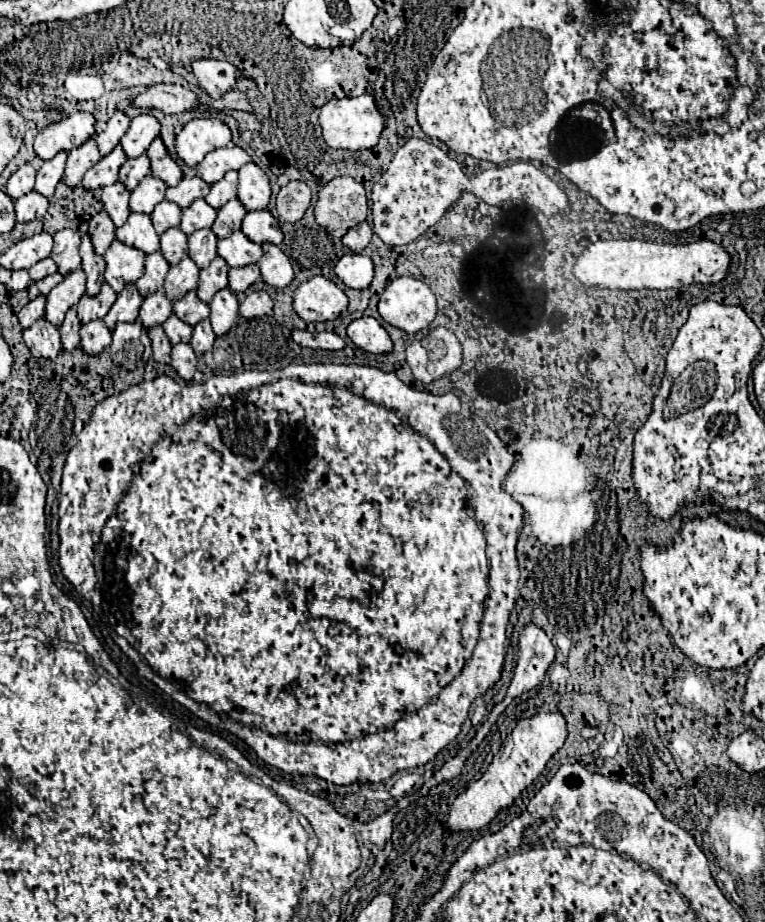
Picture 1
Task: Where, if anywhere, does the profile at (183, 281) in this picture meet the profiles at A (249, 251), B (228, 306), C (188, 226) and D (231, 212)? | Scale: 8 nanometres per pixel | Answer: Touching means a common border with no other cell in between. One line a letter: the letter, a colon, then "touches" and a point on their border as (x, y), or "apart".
A: apart
B: apart
C: apart
D: apart

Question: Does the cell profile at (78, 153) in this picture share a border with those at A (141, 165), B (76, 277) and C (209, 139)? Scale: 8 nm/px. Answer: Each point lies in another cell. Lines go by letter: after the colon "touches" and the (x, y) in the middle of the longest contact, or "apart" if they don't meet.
A: apart
B: apart
C: apart

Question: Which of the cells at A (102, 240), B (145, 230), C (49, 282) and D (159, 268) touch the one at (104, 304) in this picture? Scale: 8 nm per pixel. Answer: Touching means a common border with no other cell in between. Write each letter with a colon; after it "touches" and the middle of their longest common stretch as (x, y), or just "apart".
A: apart
B: apart
C: apart
D: apart

